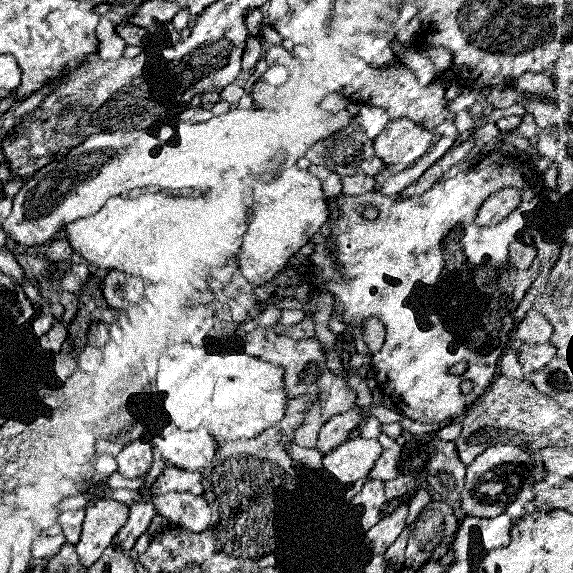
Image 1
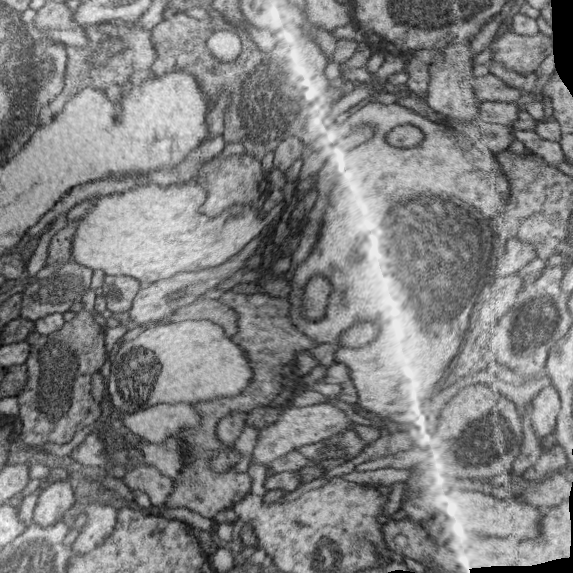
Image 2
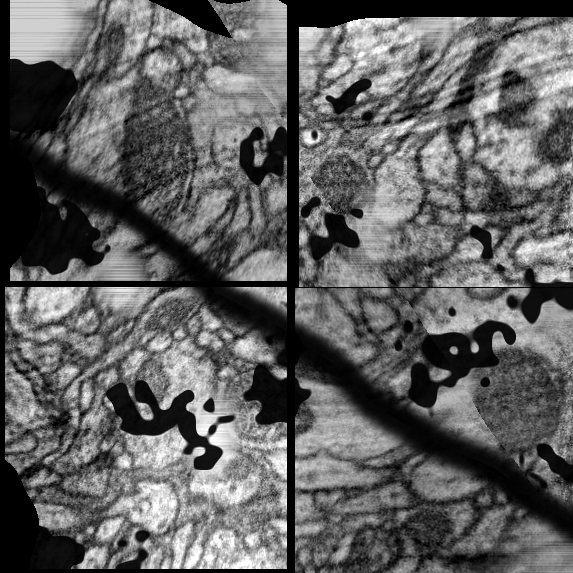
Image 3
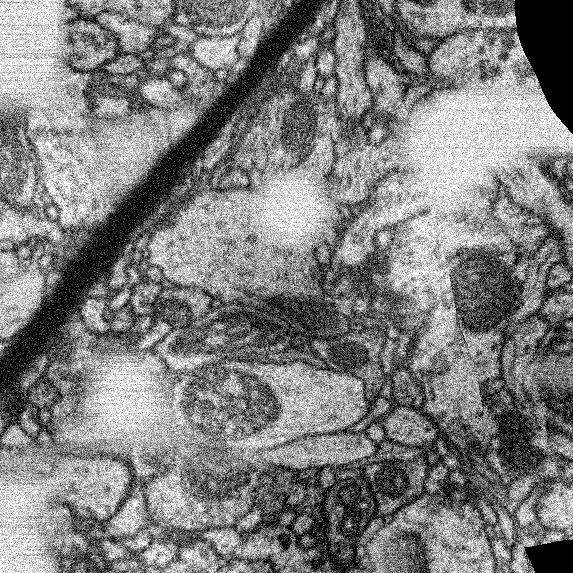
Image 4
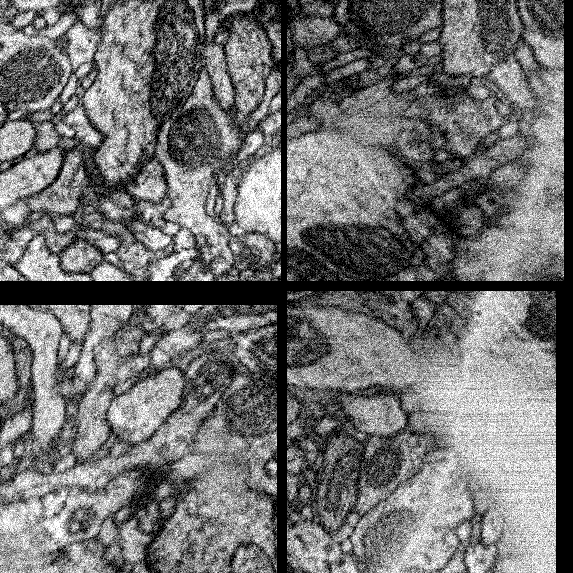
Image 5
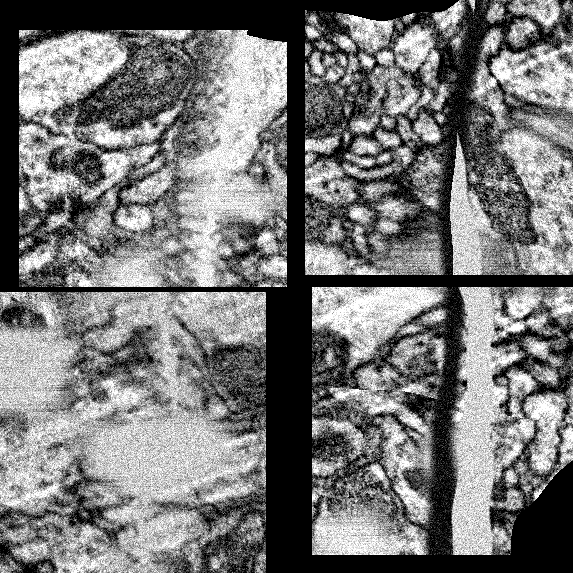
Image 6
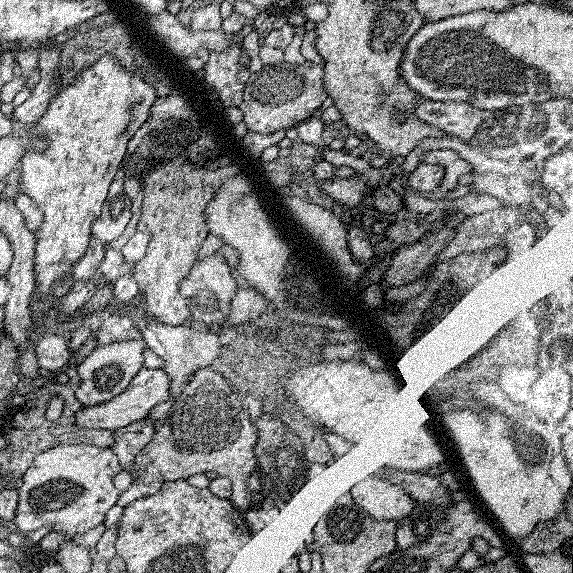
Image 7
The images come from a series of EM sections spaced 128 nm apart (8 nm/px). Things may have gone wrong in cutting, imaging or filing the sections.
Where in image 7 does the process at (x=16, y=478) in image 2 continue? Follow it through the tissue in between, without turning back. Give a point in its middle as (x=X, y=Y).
(x=6, y=499)

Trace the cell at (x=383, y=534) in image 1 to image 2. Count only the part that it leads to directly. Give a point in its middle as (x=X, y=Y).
(x=400, y=461)

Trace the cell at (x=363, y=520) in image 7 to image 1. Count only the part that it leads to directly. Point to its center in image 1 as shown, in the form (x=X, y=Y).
(x=387, y=467)

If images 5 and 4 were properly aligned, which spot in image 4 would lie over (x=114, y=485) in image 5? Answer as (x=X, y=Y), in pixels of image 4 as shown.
(x=86, y=545)

